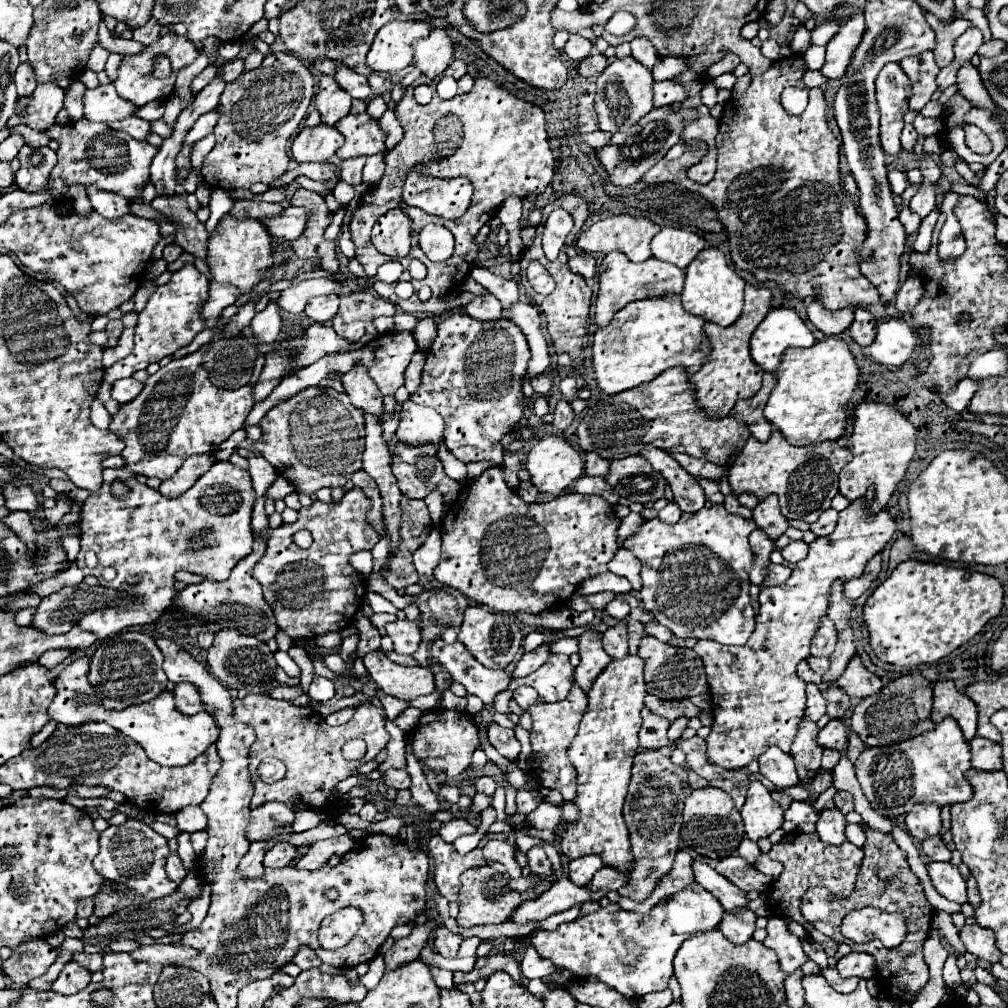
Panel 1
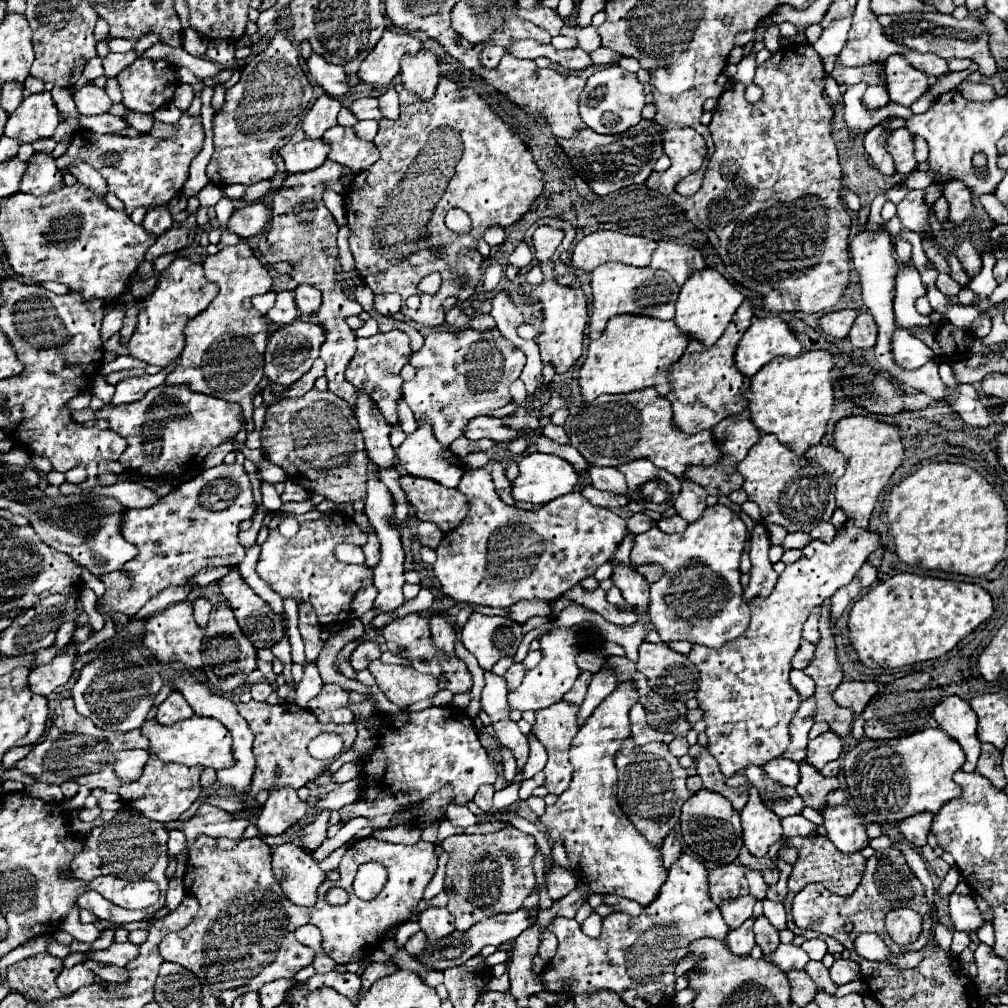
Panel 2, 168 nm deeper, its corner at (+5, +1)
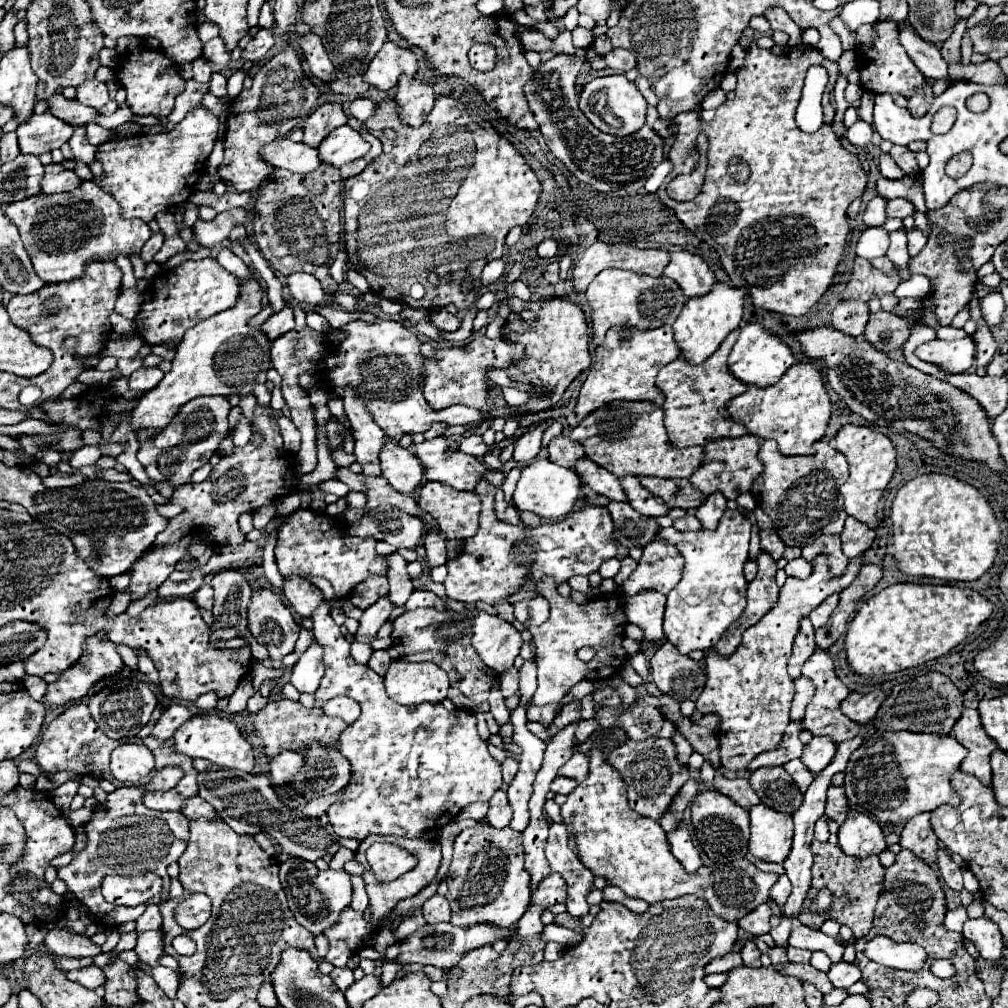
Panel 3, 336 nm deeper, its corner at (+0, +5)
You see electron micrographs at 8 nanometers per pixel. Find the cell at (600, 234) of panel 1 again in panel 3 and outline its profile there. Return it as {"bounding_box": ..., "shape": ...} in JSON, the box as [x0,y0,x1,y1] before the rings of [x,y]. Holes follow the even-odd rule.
{"bounding_box":[574,241,670,291],"shape":[[[596,241],[590,245],[582,259],[576,261],[574,265],[574,289],[576,291],[586,291],[588,283],[598,275],[598,271],[608,269],[608,267],[618,267],[618,269],[628,269],[634,273],[644,273],[644,275],[662,275],[662,269],[670,261],[670,253],[664,249],[638,249],[634,245],[626,243],[602,243]]]}

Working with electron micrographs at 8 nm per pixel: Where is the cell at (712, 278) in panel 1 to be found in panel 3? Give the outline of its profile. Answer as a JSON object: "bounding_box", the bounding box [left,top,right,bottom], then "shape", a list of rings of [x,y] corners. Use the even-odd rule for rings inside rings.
{"bounding_box":[672,283,746,365],"shape":[[[714,283],[712,291],[708,291],[706,295],[688,299],[682,313],[672,325],[676,343],[684,351],[682,357],[686,357],[694,365],[708,359],[710,353],[714,353],[718,345],[726,339],[726,335],[740,325],[742,309],[744,309],[744,295],[746,295],[744,289],[732,289],[726,283]]]}

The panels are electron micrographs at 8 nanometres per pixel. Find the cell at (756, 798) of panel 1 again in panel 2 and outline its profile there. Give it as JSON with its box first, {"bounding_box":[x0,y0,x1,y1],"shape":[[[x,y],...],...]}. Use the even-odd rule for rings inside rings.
{"bounding_box":[741,787,783,857],"shape":[[[749,787],[749,793],[749,801],[741,811],[743,843],[751,855],[765,857],[769,847],[783,837],[783,827],[781,819],[761,803],[761,797],[753,787]]]}

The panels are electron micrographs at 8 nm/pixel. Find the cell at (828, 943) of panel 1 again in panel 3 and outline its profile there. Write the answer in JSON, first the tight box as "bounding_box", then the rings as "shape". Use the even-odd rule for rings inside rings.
{"bounding_box":[798,841,884,937],"shape":[[[812,841],[812,853],[814,853],[814,865],[812,865],[812,885],[808,891],[808,899],[804,901],[806,907],[810,907],[810,899],[818,893],[820,887],[828,887],[832,889],[832,911],[828,917],[820,917],[820,915],[810,915],[808,911],[804,911],[804,907],[800,909],[798,919],[802,921],[802,925],[808,925],[812,929],[820,929],[820,925],[826,919],[834,919],[840,925],[848,925],[854,933],[854,937],[864,937],[870,927],[872,927],[872,917],[874,917],[874,907],[878,901],[878,893],[882,891],[882,875],[884,875],[884,867],[880,865],[876,855],[870,857],[848,857],[838,845],[830,845],[830,843],[820,843],[820,841]]]}

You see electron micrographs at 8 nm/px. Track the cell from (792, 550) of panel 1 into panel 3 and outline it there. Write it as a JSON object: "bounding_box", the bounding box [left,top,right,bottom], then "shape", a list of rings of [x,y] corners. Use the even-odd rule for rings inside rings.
{"bounding_box":[784,557,810,577],"shape":[[[798,557],[798,559],[792,559],[788,561],[788,565],[784,567],[786,575],[794,575],[794,577],[804,577],[810,573],[810,563],[804,559],[804,557]]]}

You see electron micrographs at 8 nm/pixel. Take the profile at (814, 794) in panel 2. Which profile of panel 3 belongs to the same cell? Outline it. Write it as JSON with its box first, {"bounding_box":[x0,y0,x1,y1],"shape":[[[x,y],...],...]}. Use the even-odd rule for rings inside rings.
{"bounding_box":[826,785,848,823],"shape":[[[830,785],[826,799],[826,815],[836,823],[842,823],[842,819],[846,819],[846,811],[848,811],[848,799],[844,795],[844,787]]]}

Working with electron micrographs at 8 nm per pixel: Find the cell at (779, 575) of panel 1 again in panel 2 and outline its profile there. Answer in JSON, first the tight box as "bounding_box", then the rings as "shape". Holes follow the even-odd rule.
{"bounding_box":[743,523,779,603],"shape":[[[757,523],[751,535],[751,581],[743,591],[743,599],[749,603],[753,597],[769,597],[779,575],[773,571],[773,565],[767,557],[771,543],[769,543],[769,535],[763,523]]]}

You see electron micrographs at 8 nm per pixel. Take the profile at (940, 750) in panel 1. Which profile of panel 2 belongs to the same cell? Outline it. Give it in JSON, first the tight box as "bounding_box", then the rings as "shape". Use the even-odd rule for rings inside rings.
{"bounding_box":[843,729,965,823],"shape":[[[923,729],[909,737],[901,739],[869,739],[861,737],[861,741],[847,753],[847,761],[843,761],[847,793],[851,805],[857,815],[865,817],[869,823],[897,823],[915,813],[937,813],[941,805],[961,795],[961,787],[953,781],[953,773],[961,769],[965,763],[965,753],[961,751],[959,743],[953,741],[945,731],[937,729]]]}

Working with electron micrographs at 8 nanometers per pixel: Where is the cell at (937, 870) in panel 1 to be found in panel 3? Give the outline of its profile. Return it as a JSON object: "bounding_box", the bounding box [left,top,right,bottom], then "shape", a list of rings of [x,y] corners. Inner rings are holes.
{"bounding_box":[962,917,1004,961],"shape":[[[986,917],[970,919],[964,923],[962,935],[978,947],[982,959],[988,959],[988,961],[1002,959],[1002,947],[1004,947],[1002,933],[994,921]]]}

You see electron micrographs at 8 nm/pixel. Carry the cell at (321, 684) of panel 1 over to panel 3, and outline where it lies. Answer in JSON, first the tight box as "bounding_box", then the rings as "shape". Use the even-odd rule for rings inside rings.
{"bounding_box":[290,643,324,693],"shape":[[[312,643],[306,653],[298,659],[298,663],[292,669],[290,683],[300,693],[314,693],[322,681],[324,667],[322,667],[322,647],[318,643]]]}

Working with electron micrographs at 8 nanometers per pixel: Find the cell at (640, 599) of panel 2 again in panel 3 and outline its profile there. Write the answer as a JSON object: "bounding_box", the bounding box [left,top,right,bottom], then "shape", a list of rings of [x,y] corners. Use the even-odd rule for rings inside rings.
{"bounding_box":[624,589,666,641],"shape":[[[644,589],[636,595],[632,595],[626,601],[624,615],[628,619],[628,623],[638,625],[644,631],[646,641],[664,641],[664,633],[662,633],[662,615],[664,615],[664,605],[666,605],[666,597],[654,589]]]}

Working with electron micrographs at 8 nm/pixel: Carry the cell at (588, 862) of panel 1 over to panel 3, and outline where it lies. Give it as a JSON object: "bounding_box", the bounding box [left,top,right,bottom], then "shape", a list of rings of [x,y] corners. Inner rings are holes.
{"bounding_box":[532,873,566,907],"shape":[[[552,873],[548,875],[538,889],[532,893],[532,903],[538,903],[542,907],[550,907],[554,903],[564,903],[566,901],[566,881],[562,879],[562,875]]]}

